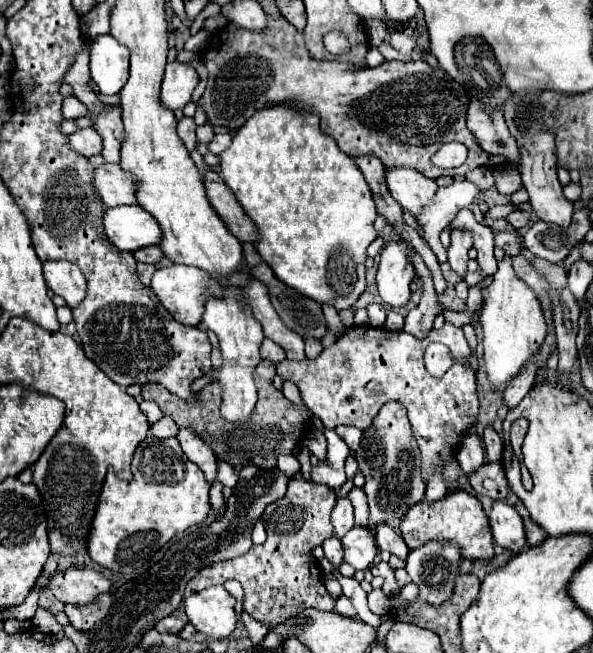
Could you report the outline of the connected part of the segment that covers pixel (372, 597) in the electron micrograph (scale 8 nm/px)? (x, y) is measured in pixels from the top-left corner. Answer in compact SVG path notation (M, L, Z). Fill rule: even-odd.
M372 589L368 593L368 607L376 615L386 615L390 611L390 607L392 607L390 605L390 597L386 597L382 589Z

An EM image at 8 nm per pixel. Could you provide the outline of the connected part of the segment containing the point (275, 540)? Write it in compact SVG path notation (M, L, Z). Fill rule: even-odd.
M292 477L286 495L280 501L270 503L264 513L264 529L268 533L266 543L250 547L242 557L214 563L196 573L188 583L192 591L202 591L212 585L222 585L228 579L236 579L244 587L244 611L248 611L258 623L268 629L298 615L302 609L314 607L318 611L332 611L336 599L326 591L322 583L322 571L312 555L314 547L320 547L326 537L334 535L330 511L336 503L336 491L328 485L318 485L302 477Z

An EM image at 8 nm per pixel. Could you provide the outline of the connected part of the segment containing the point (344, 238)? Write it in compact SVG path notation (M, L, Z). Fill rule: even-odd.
M272 105L270 109L260 109L258 113L254 113L254 117L250 117L232 137L232 143L228 149L224 149L220 153L220 177L224 179L224 183L234 191L234 195L238 197L240 205L244 207L244 211L248 213L248 217L256 223L258 231L260 231L260 239L256 241L256 251L260 253L260 257L274 269L276 277L280 281L284 281L288 287L300 291L302 295L318 301L318 303L330 303L334 305L338 311L348 309L356 303L356 299L362 295L362 291L366 289L366 249L368 245L378 237L376 229L374 229L374 221L378 217L376 209L374 209L374 199L370 193L370 187L366 183L366 179L362 177L362 171L358 169L356 161L352 157L346 157L346 153L342 153L338 149L338 145L332 141L332 137L326 137L320 129L320 121L316 113L298 113L296 109L290 109L290 105Z

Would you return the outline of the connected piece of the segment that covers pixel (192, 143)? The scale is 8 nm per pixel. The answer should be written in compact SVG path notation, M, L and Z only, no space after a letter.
M182 117L178 121L178 135L184 141L188 151L196 149L196 123L192 117Z

